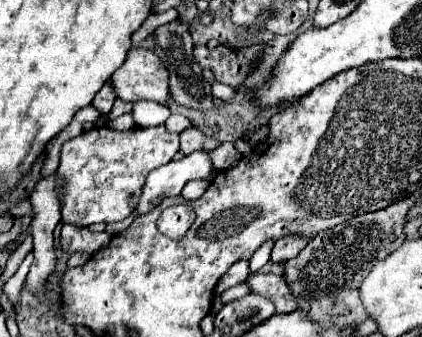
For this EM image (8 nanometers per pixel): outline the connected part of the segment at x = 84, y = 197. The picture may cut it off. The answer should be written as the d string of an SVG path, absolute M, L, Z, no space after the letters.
M164 124L148 126L148 128L130 128L126 132L116 132L108 126L102 128L90 128L84 130L80 136L64 142L62 146L62 160L58 166L58 174L66 180L64 196L62 196L62 222L74 224L74 226L90 226L96 222L118 222L130 216L138 204L138 196L142 190L142 184L146 182L146 176L150 170L170 162L174 154L178 152L178 134L172 134L166 130Z

